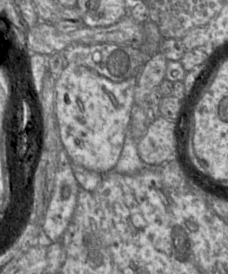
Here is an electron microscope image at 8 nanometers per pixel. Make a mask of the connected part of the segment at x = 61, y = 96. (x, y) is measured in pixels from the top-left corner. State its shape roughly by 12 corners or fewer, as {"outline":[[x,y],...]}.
{"outline":[[69,63],[54,111],[72,164],[112,172],[137,76]]}

